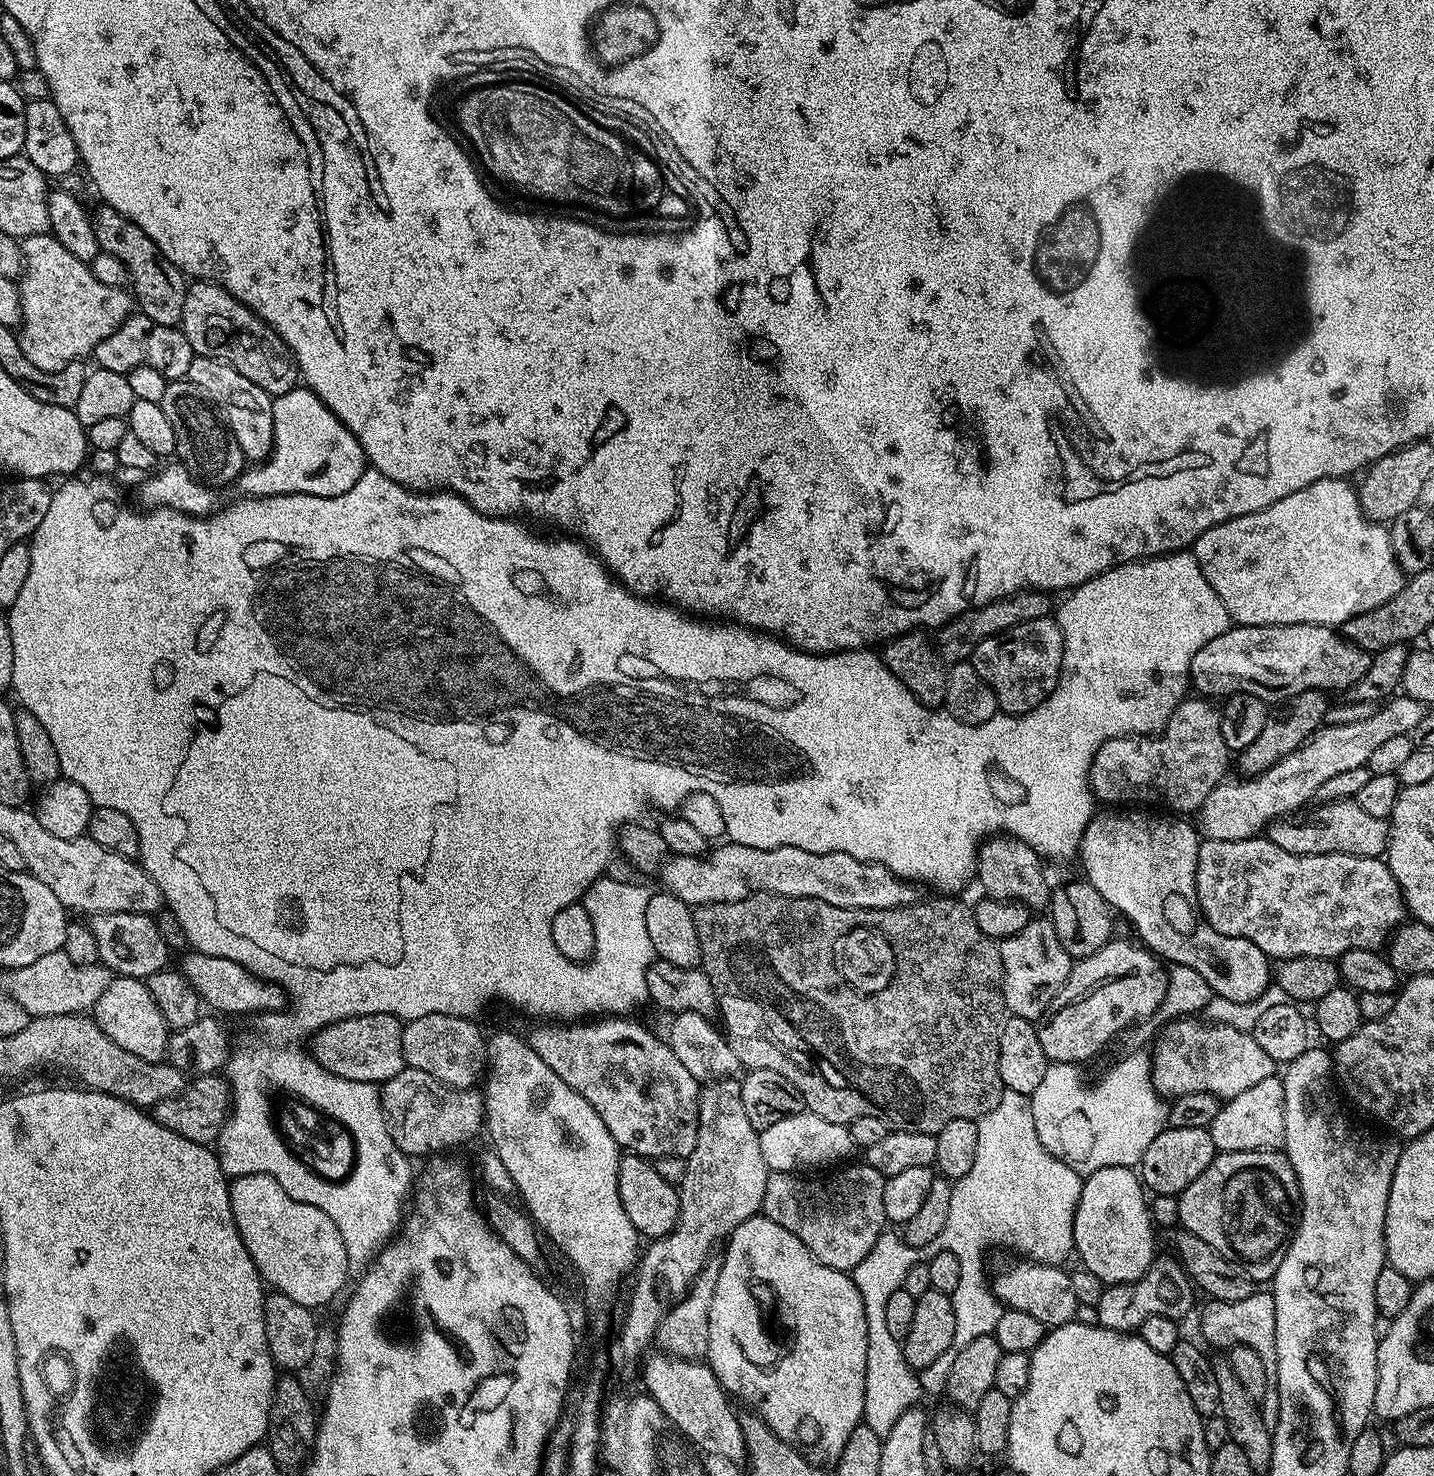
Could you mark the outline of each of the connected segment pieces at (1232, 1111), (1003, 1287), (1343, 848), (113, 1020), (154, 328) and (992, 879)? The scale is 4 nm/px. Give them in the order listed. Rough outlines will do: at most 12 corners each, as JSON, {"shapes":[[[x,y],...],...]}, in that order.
{"shapes":[[[1279,1075],[1223,1101],[1217,1153],[1283,1149]],[[1023,1262],[992,1280],[1005,1309],[1049,1329],[1071,1324],[1077,1302],[1063,1267]],[[1355,799],[1273,820],[1290,854],[1383,857],[1388,820]],[[113,975],[90,1010],[110,1042],[155,1064],[170,1029],[144,980]],[[143,314],[98,342],[99,367],[138,366],[187,377],[193,355],[179,327]],[[997,834],[976,853],[990,900],[1047,909],[1050,883],[1026,842]]]}

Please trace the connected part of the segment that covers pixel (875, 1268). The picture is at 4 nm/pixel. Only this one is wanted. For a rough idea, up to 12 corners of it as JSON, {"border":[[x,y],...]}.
{"border":[[891,1230],[850,1275],[866,1316],[864,1419],[881,1438],[920,1384],[886,1327],[917,1249]]}

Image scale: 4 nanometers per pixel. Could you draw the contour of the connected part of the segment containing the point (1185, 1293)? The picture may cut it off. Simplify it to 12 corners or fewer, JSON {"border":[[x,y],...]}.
{"border":[[1161,1255],[1129,1284],[1105,1287],[1098,1325],[1135,1333],[1154,1314],[1179,1321],[1194,1285]]}

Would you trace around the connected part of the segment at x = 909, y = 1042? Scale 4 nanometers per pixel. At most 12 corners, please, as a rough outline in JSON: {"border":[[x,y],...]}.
{"border":[[936,894],[699,905],[745,1069],[935,1136],[1006,1090],[999,943]]}

